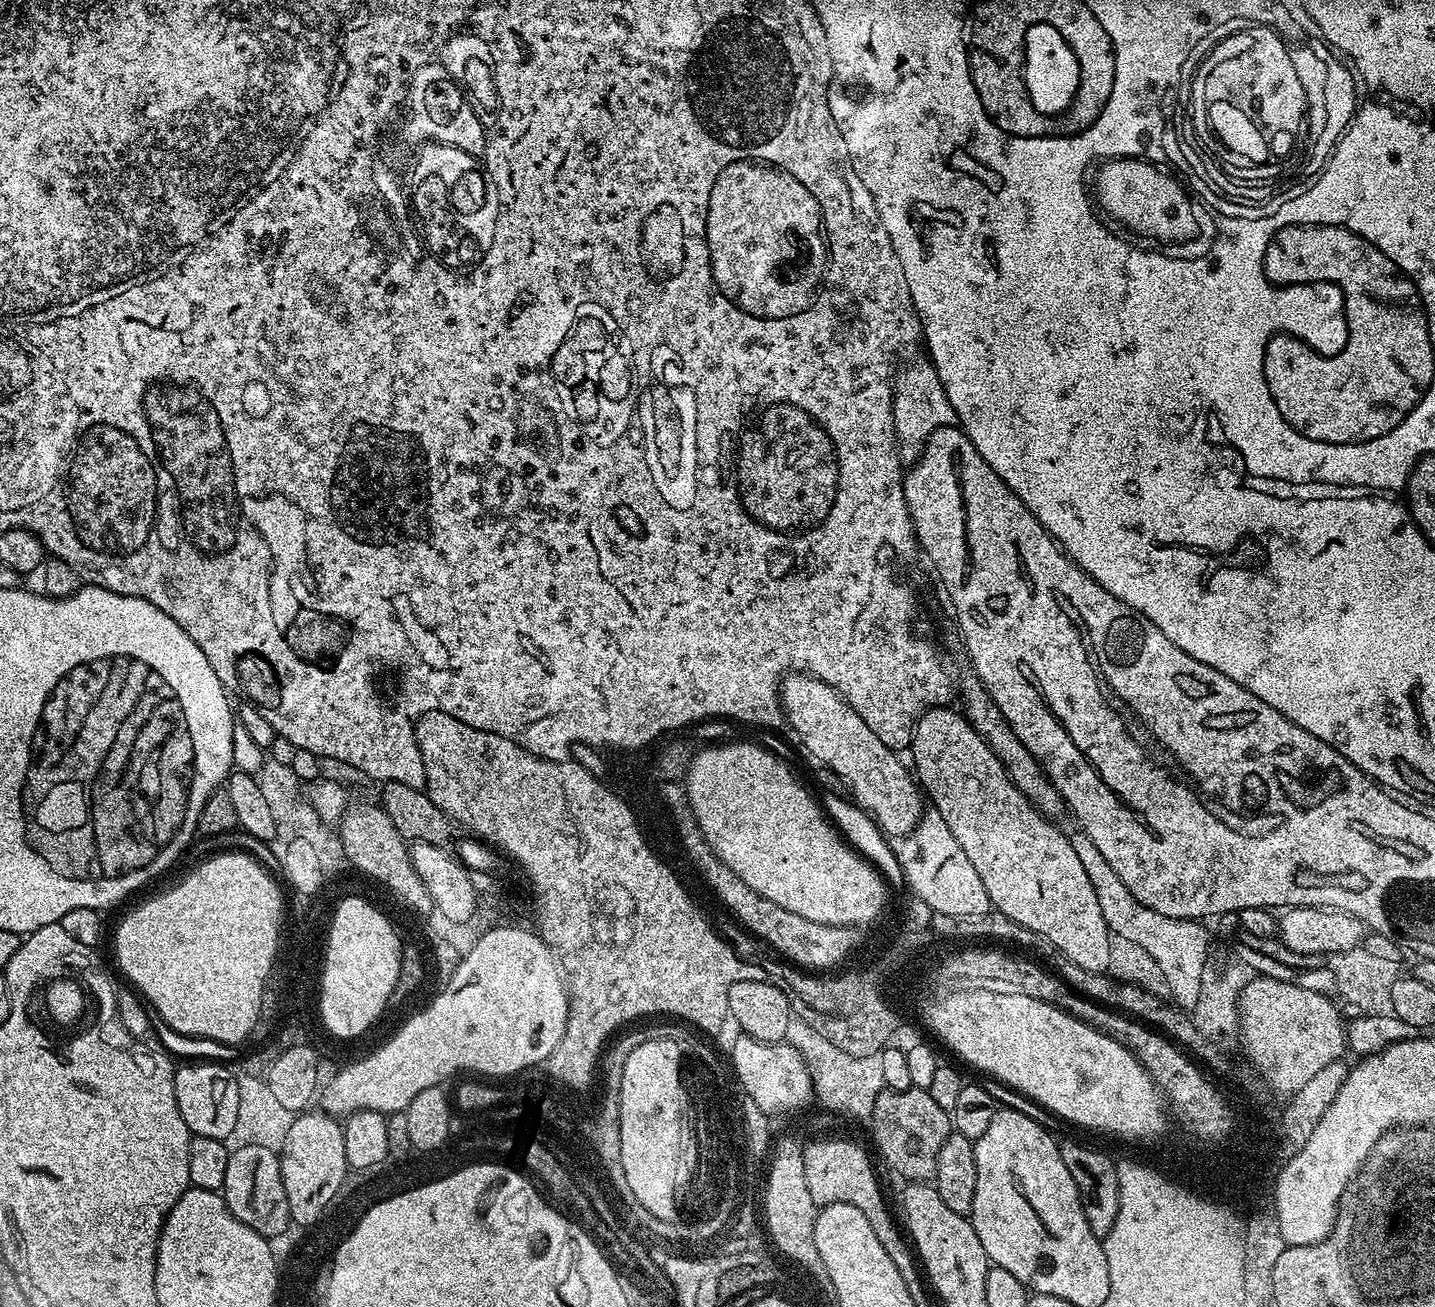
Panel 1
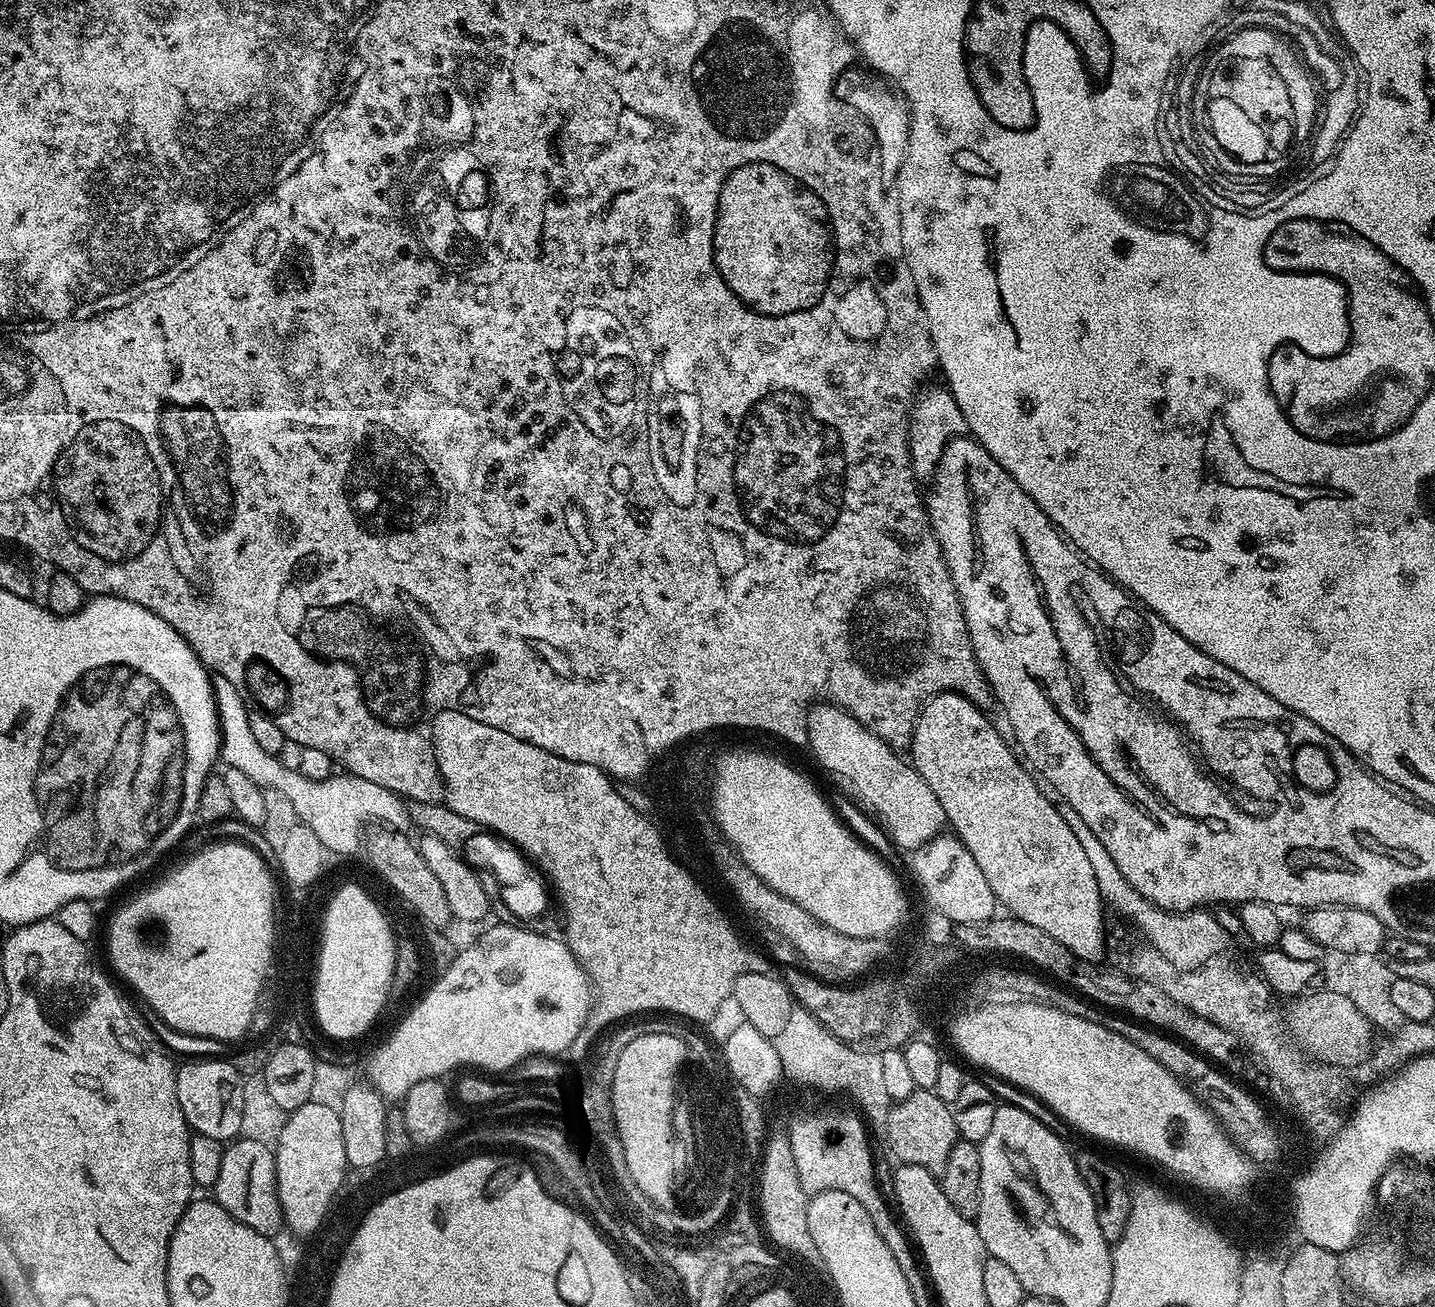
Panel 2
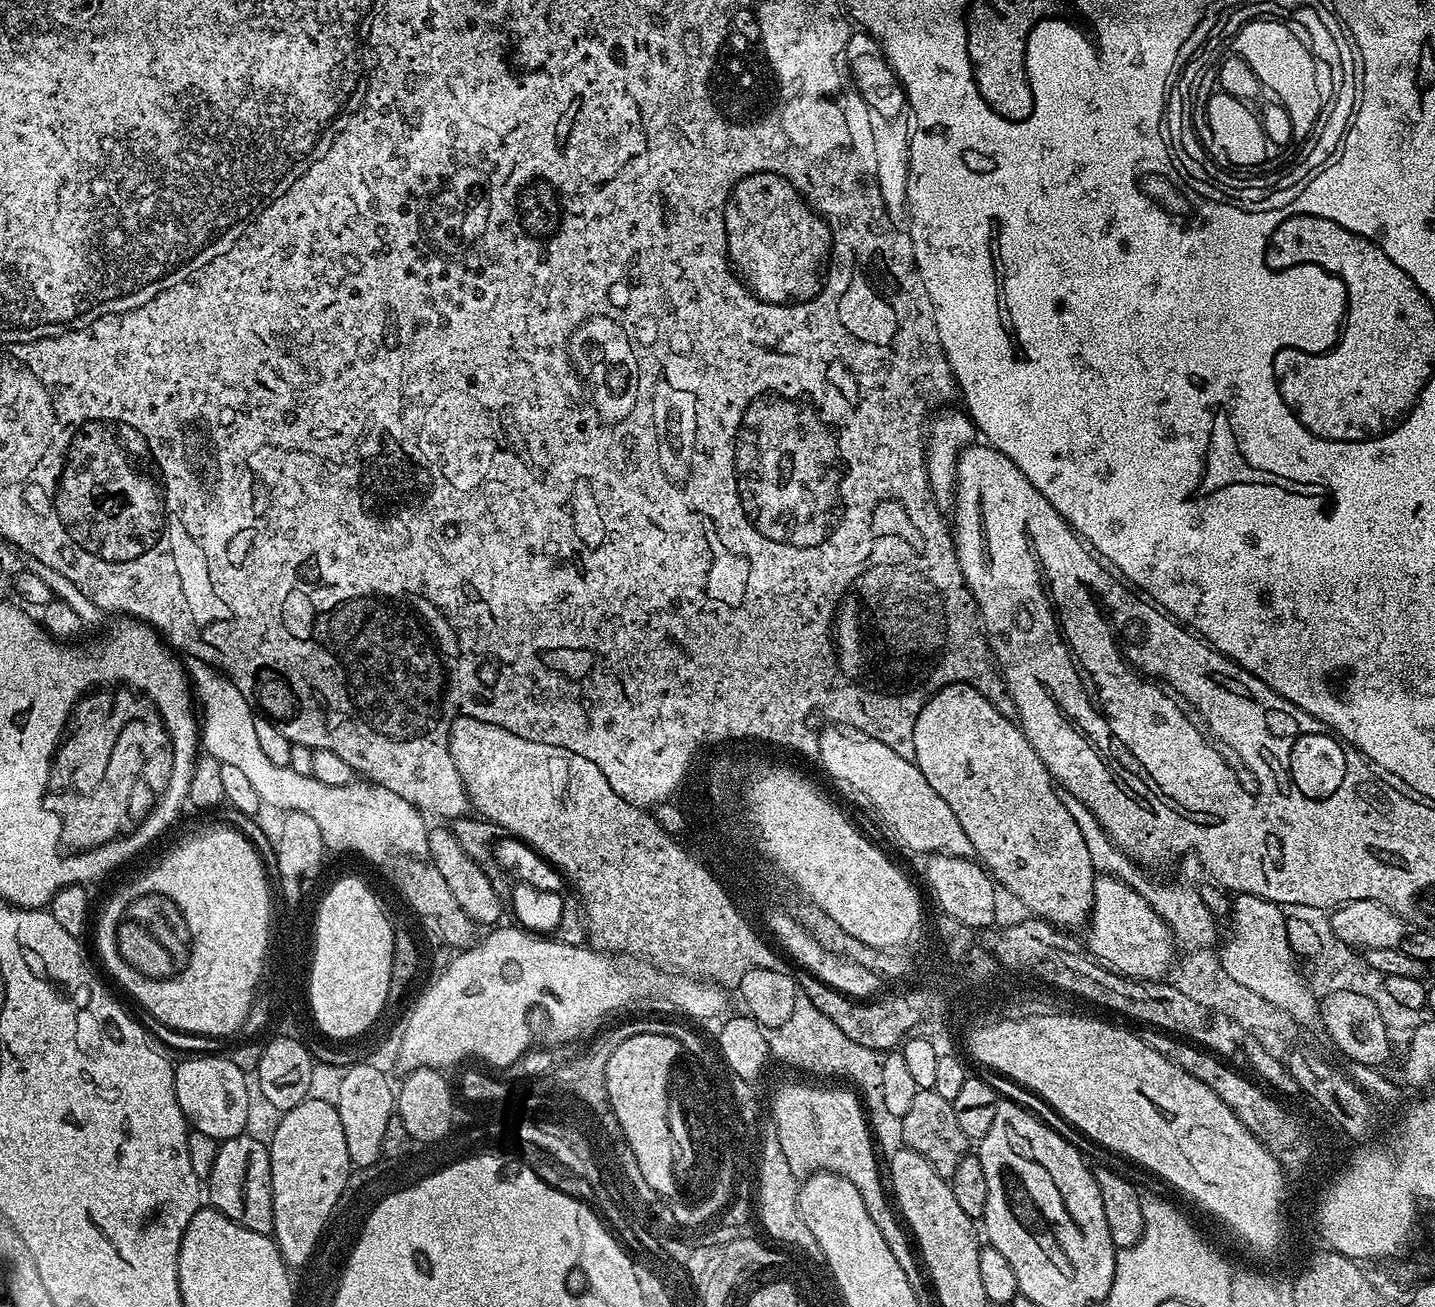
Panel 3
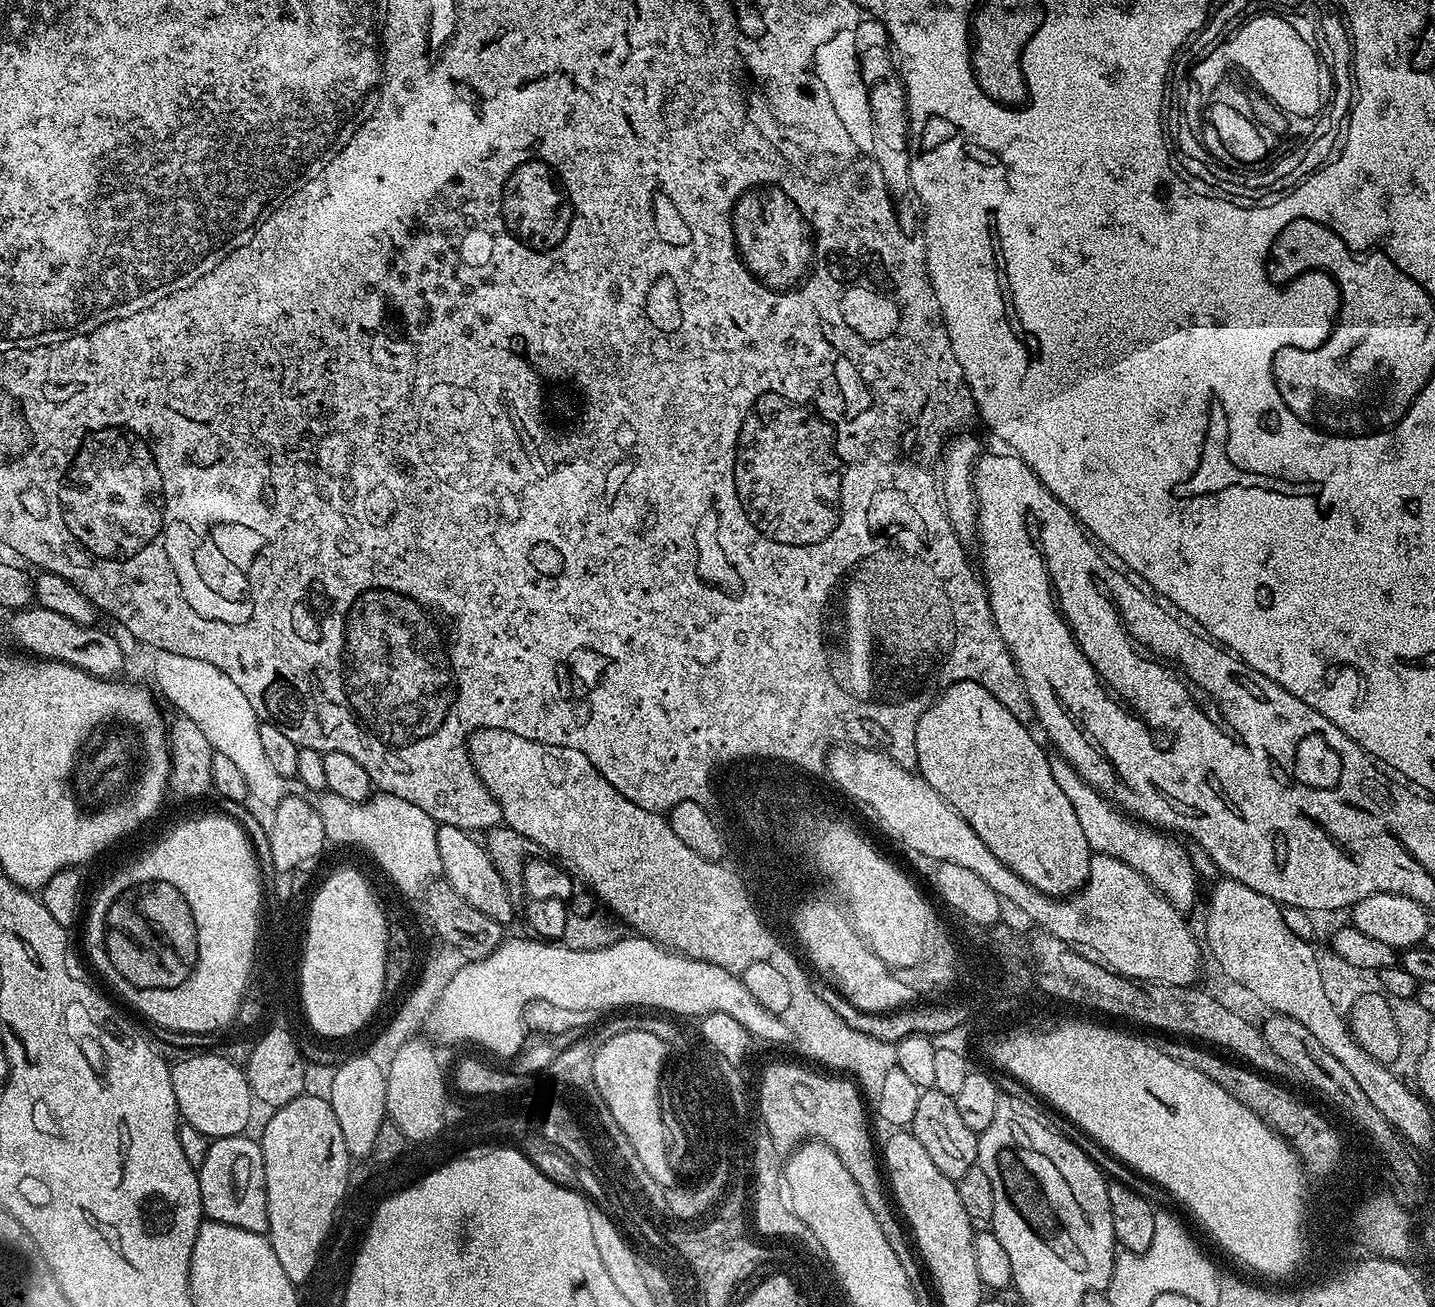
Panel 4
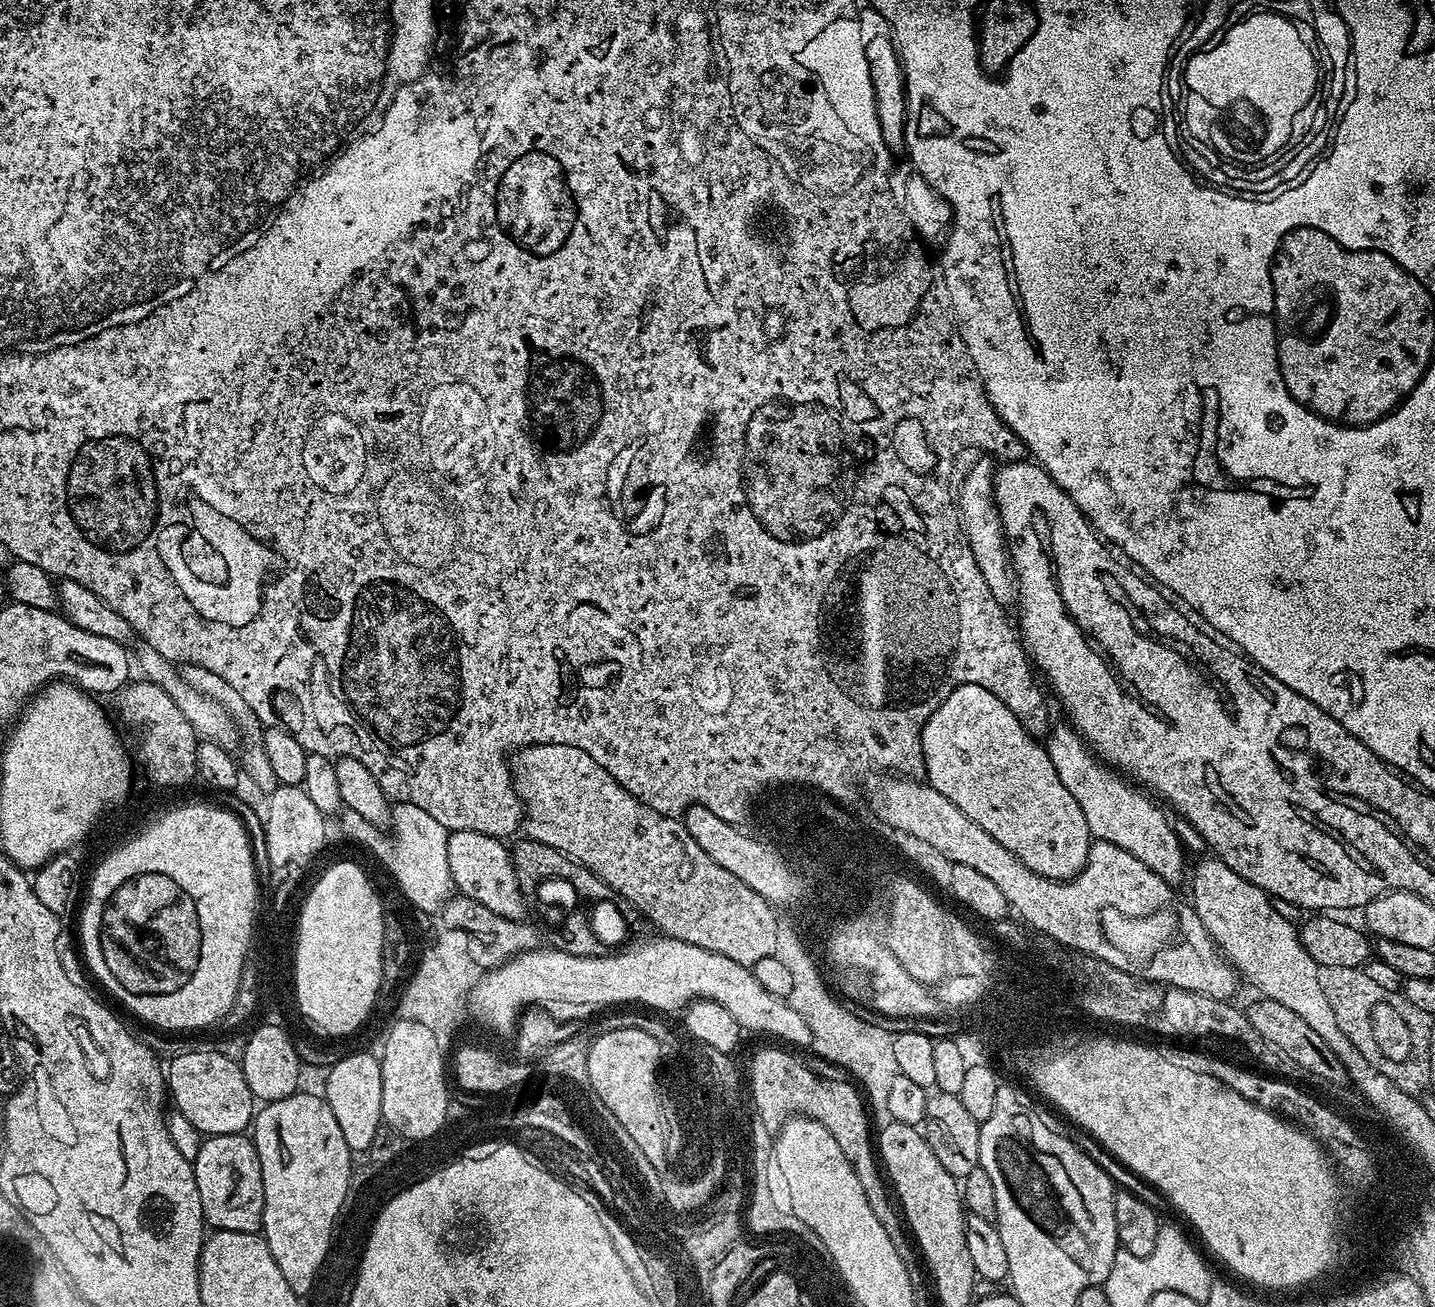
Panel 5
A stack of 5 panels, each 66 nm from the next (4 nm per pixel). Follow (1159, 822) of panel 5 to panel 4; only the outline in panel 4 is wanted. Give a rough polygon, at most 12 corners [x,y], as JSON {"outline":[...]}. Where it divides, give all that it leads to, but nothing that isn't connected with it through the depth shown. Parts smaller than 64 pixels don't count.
{"outline":[[1049,760],[1093,853],[1134,866],[1177,909],[1199,877],[1187,847]]}

